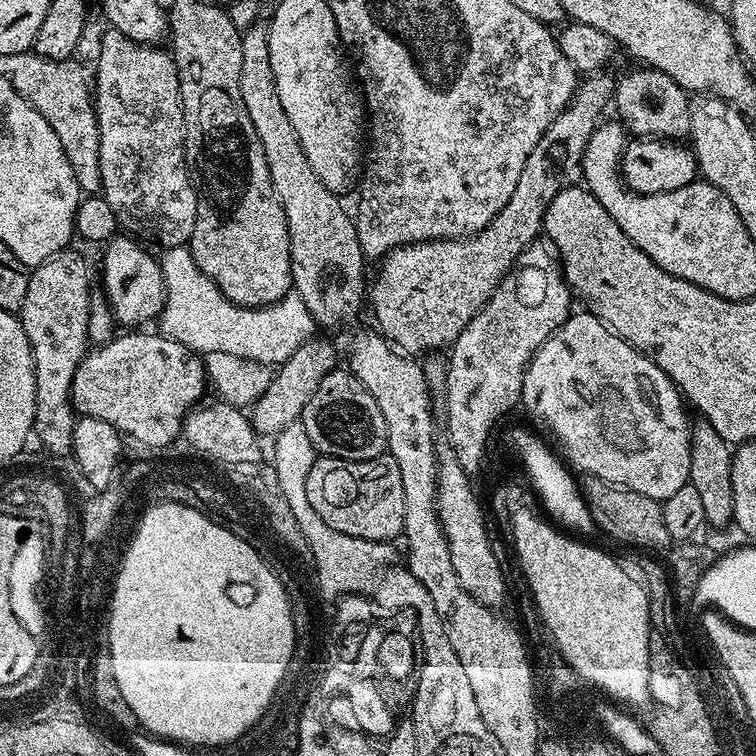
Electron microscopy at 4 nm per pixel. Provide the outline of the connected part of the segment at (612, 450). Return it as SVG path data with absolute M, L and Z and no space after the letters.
M587 310L573 311L569 315L568 321L533 354L531 362L524 370L524 385L520 391L520 399L522 408L525 408L534 419L541 420L552 431L553 438L560 443L561 449L559 448L559 451L562 453L563 459L573 469L581 468L581 473L597 476L606 482L619 484L621 488L629 488L638 494L646 494L646 498L654 498L661 502L668 500L674 494L678 494L678 490L682 490L682 486L686 486L690 482L690 438L692 437L692 430L690 419L688 420L689 409L686 407L686 401L680 389L672 383L672 379L654 361L648 356L643 356L634 346L630 346L630 342L623 340L617 332L611 332L598 317L593 316Z

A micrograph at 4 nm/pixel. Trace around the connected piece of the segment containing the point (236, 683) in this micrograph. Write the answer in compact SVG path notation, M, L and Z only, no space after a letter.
M156 502L152 506L153 508L141 518L140 525L128 544L128 553L119 561L124 575L116 591L114 614L116 680L122 681L124 696L130 697L135 723L145 733L163 741L179 742L184 746L197 744L202 750L219 749L250 731L262 719L275 698L275 691L287 673L296 644L294 604L263 557L242 538L224 528L224 525L217 524L211 515L205 514L199 507L188 507L184 504Z

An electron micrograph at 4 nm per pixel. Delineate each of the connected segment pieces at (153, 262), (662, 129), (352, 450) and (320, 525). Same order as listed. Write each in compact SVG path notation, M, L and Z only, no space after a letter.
M120 234L108 241L104 252L104 289L112 315L120 326L144 326L147 320L155 321L165 308L163 270L160 260L147 252L135 239Z
M640 66L637 69L637 72L628 72L616 80L614 108L616 104L619 123L636 138L654 136L661 140L679 141L687 137L690 130L689 93L678 86L674 78L662 74L656 68Z
M333 370L322 378L318 390L314 390L314 398L306 402L302 423L315 451L321 456L369 460L385 455L388 446L386 418L382 418L378 402L370 398L366 386L347 370Z
M315 451L300 453L295 459L278 460L275 469L278 486L281 487L287 505L297 519L305 542L308 543L316 584L320 587L321 594L332 602L342 596L363 593L368 580L375 581L395 561L392 559L396 556L397 545L386 540L363 540L350 534L342 534L326 526L326 522L322 522L322 518L314 514L314 506L310 506L310 498L306 498L306 474L310 472L310 466L314 466L316 457Z

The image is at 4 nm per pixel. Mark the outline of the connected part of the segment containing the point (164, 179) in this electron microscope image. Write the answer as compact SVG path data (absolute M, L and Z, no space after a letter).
M113 28L105 33L96 56L96 76L94 72L102 194L125 233L149 240L144 241L149 245L161 244L164 250L182 247L194 234L198 202L184 157L184 111L176 63L163 47L139 44Z

